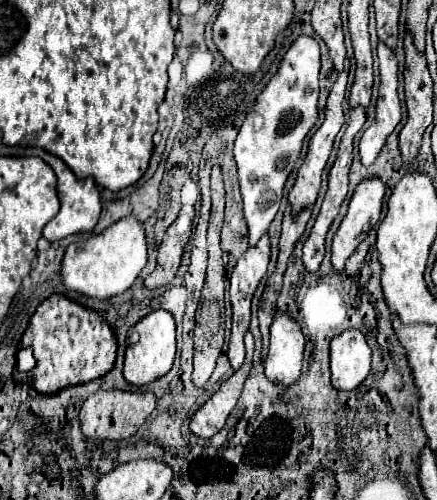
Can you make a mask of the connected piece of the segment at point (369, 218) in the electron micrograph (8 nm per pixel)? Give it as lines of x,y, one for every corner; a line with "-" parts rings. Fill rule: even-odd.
366,176
354,190
348,204
348,212
332,240
332,264
334,270
344,270
346,258
356,250
356,246
368,236
376,226
382,210
382,198
386,184
380,178

